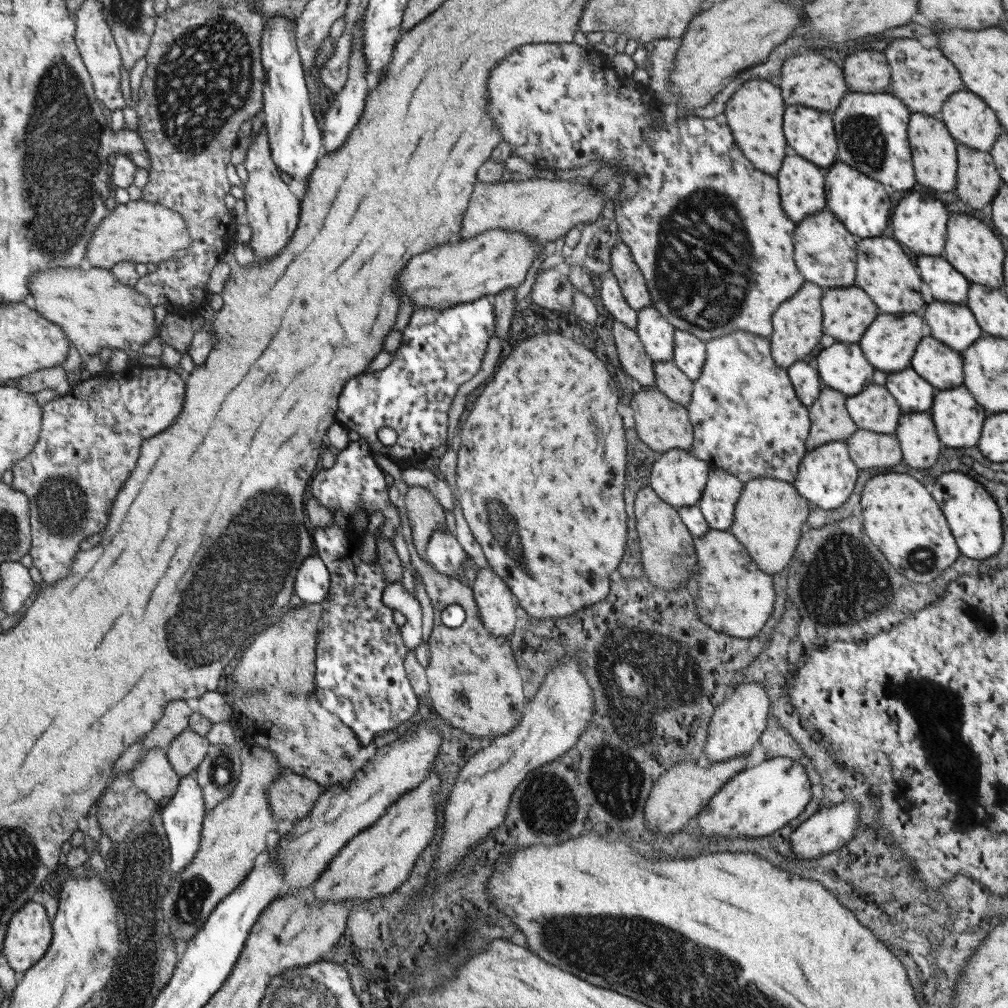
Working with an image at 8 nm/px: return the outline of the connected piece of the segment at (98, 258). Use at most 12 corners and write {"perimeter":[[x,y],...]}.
{"perimeter":[[144,199],[96,226],[86,265],[184,256],[188,225]]}

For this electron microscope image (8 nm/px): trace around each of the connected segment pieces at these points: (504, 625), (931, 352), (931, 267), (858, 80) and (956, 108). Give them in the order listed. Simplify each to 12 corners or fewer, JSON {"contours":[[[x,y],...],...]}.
{"contours":[[[476,568],[471,589],[490,633],[518,621],[515,596],[494,569]],[[929,333],[912,368],[932,386],[962,386],[962,352]],[[920,255],[933,298],[966,304],[970,282],[944,256]],[[878,50],[846,58],[844,78],[850,90],[882,92],[890,88],[890,68]],[[968,90],[948,96],[942,120],[956,142],[990,152],[1003,130]]]}

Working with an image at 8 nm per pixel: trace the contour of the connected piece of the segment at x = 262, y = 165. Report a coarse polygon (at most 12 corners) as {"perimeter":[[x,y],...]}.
{"perimeter":[[265,125],[243,163],[248,244],[272,260],[300,223]]}

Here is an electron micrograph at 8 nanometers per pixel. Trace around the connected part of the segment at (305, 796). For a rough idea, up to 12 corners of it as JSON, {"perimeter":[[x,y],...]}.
{"perimeter":[[284,771],[268,787],[277,820],[302,820],[324,787]]}

